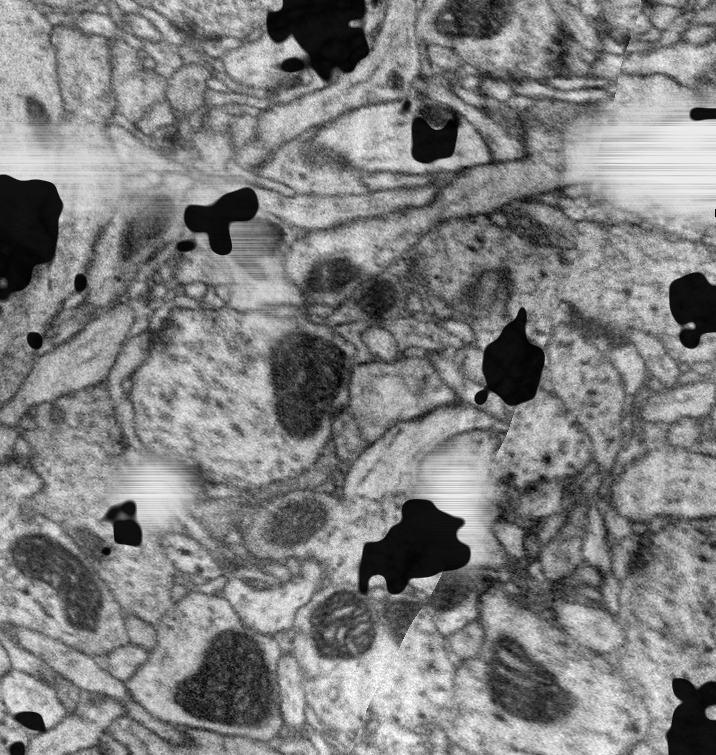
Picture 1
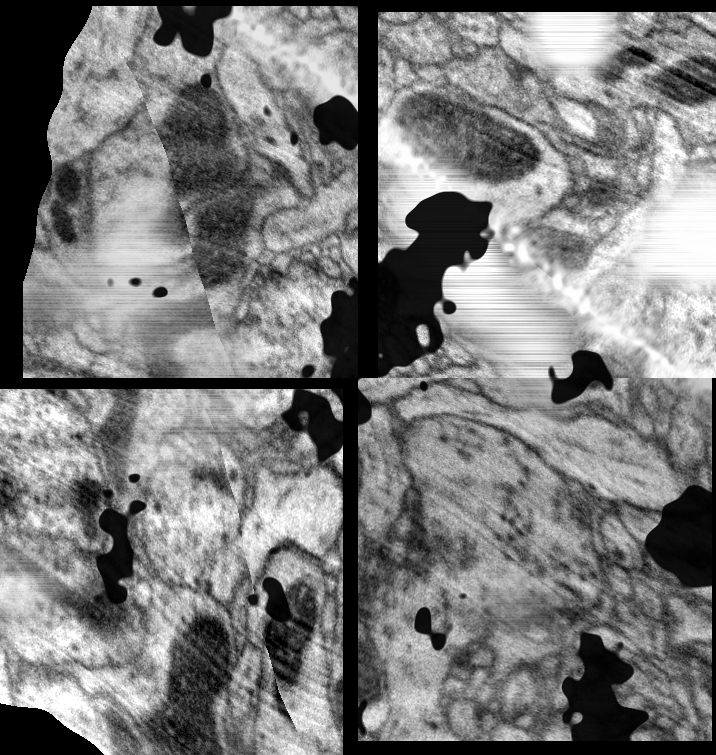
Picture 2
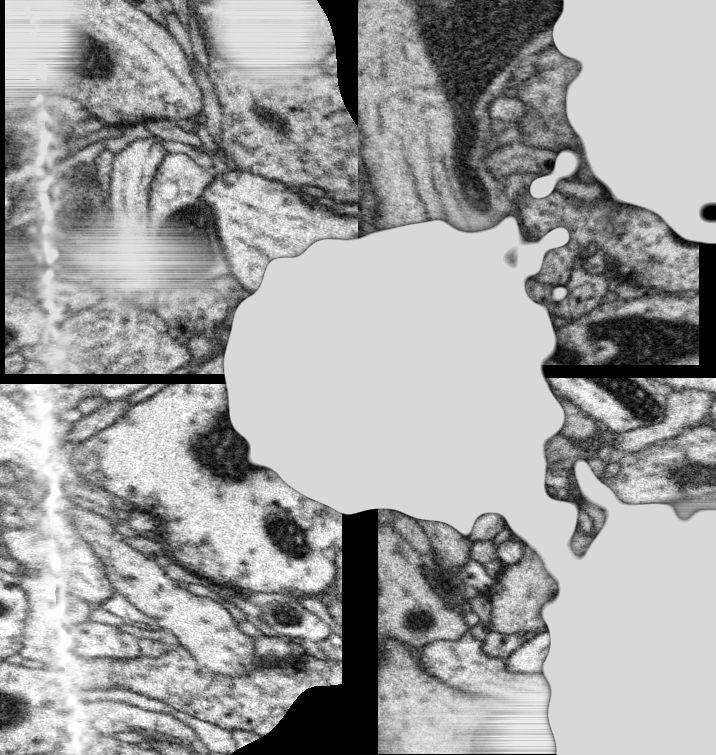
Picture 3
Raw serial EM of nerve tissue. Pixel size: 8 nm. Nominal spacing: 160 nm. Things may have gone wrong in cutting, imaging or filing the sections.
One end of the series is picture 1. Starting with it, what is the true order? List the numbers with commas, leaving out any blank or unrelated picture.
1, 2, 3

